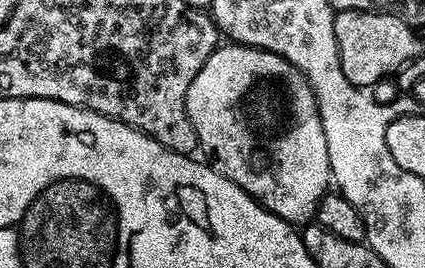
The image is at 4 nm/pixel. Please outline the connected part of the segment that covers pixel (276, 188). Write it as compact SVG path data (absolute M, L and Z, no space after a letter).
M232 41L226 42L224 45L218 45L211 53L211 57L207 57L203 69L199 69L199 73L195 73L195 81L191 81L191 89L187 89L185 108L191 125L195 125L197 146L204 162L208 163L223 177L235 181L235 185L239 185L239 189L246 191L256 203L266 207L271 213L283 217L291 224L304 225L316 216L317 206L331 187L327 137L323 137L323 121L319 117L319 105L315 101L311 85L305 80L303 73L299 69L295 69L295 65L291 65L291 61L287 61L281 55L276 55L272 50L264 51L258 47L245 47L241 43Z

